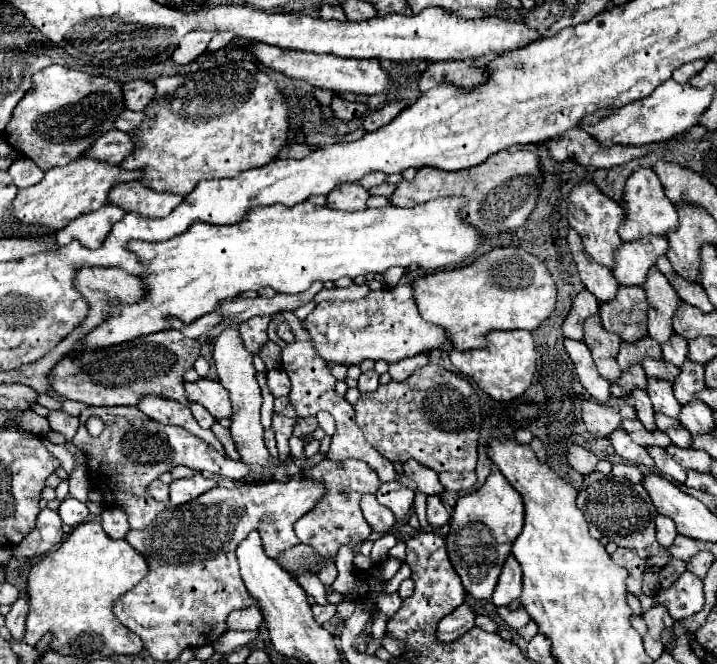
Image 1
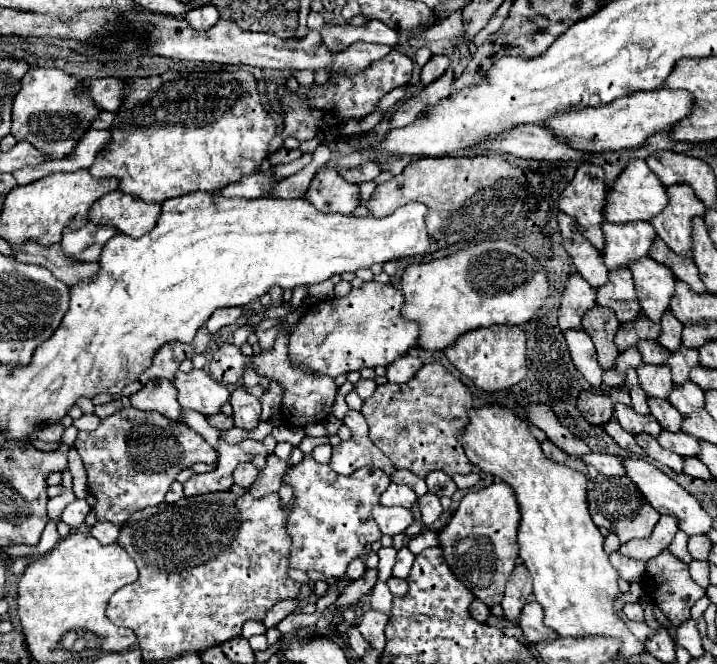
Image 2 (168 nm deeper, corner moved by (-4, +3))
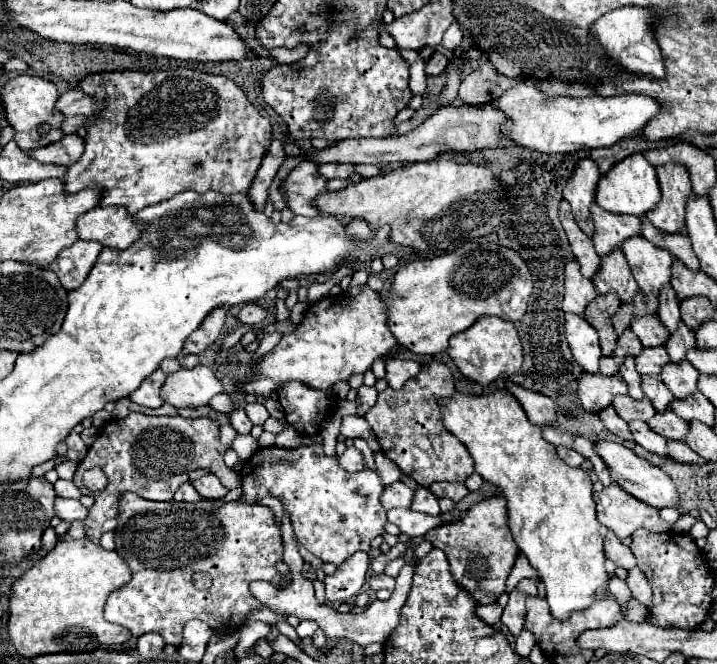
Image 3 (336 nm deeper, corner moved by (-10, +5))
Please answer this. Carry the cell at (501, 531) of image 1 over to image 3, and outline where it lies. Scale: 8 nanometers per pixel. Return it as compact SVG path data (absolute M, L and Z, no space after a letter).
M503 495L487 497L475 503L463 519L453 525L439 525L425 535L433 547L445 551L451 573L455 581L467 589L479 603L495 603L499 595L505 593L505 581L509 577L511 567L519 555L519 547L513 541L509 521L507 521L507 499Z

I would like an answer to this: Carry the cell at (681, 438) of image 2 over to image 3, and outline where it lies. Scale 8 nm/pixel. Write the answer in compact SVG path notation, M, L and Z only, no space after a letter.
M667 413L667 415L655 415L649 421L649 427L659 433L661 437L669 439L669 441L685 441L687 433L689 433L689 425L687 421L683 421L681 417L675 417L675 413Z

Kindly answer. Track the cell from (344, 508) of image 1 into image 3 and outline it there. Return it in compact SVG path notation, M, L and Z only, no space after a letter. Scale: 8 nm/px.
M321 445L313 447L297 447L297 449L281 449L281 447L265 447L257 451L249 461L245 461L241 469L243 497L241 501L257 503L267 495L275 495L283 501L283 507L291 513L291 523L295 531L295 539L301 547L311 551L323 563L343 565L353 553L369 551L371 541L377 535L385 533L385 509L381 505L381 493L385 489L377 471L363 469L359 473L349 473L339 467L337 457L327 457Z

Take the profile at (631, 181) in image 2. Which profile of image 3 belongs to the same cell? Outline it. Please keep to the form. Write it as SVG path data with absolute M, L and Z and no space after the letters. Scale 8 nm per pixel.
M641 153L625 157L615 169L611 169L607 175L603 175L599 181L599 193L595 195L595 203L599 207L603 207L605 211L637 215L637 217L655 209L659 201L661 201L661 187L659 187L657 171Z

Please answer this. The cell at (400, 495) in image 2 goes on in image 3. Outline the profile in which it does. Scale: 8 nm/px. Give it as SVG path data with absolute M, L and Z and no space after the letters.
M395 481L387 485L381 497L381 503L387 511L395 507L411 507L411 501L413 501L413 491L403 481Z

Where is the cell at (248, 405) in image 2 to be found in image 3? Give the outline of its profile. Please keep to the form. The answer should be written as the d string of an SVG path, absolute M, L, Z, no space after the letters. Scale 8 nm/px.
M255 401L255 403L247 403L247 405L245 405L245 413L247 413L247 417L249 417L255 425L263 425L263 423L267 421L267 417L269 417L267 409L265 409L263 405L259 405L257 401Z

